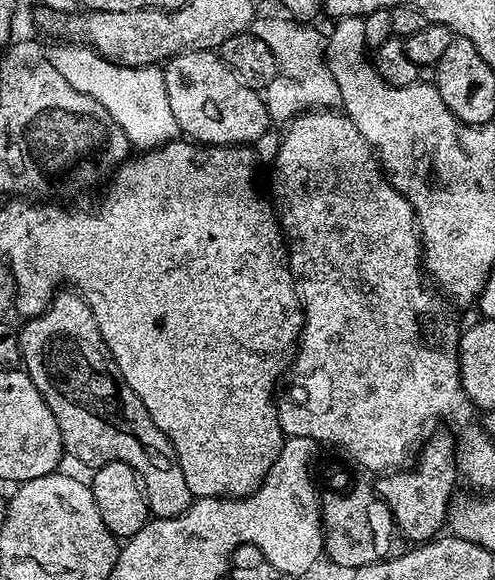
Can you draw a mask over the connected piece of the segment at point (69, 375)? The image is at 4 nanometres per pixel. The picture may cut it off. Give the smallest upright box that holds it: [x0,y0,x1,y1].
[19,289,195,519]

